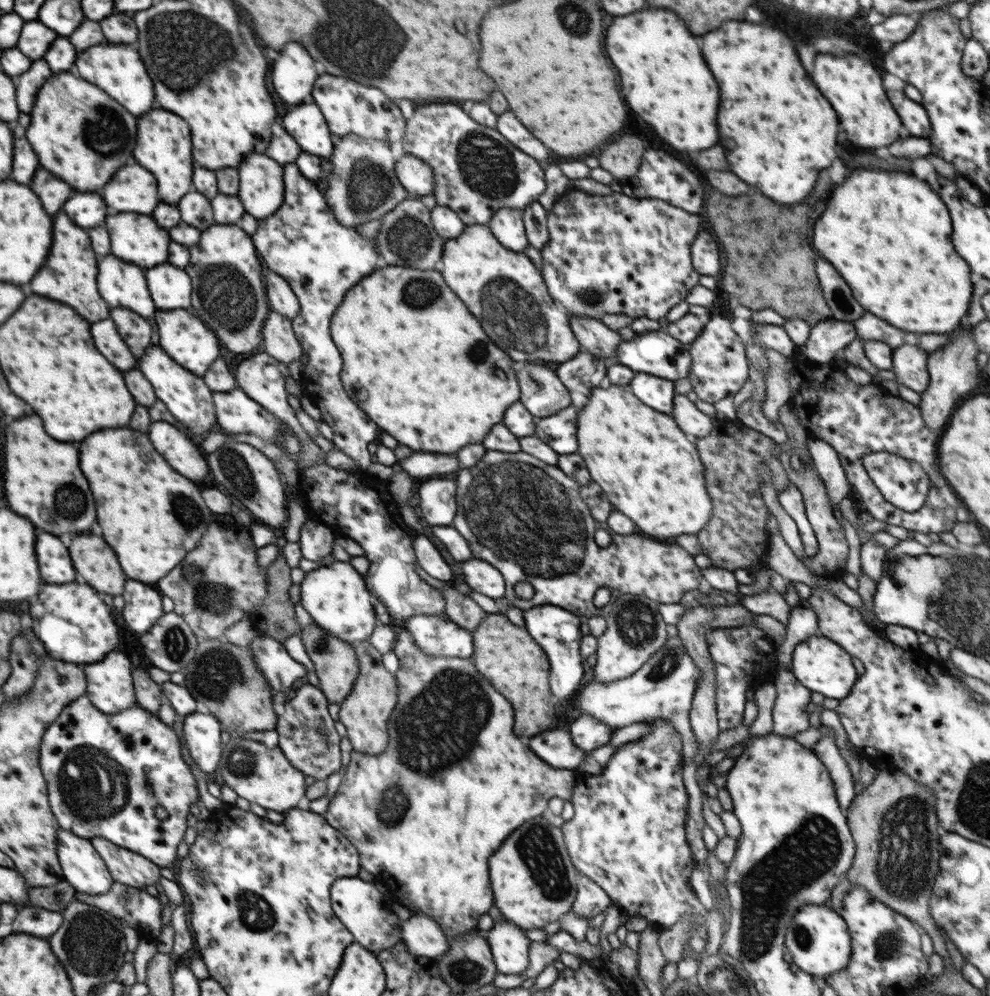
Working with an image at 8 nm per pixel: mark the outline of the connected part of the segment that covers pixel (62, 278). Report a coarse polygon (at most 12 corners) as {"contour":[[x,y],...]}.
{"contour":[[64,212],[34,294],[108,318],[88,232]]}

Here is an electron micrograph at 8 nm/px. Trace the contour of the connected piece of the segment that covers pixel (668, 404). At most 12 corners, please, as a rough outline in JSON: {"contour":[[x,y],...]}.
{"contour":[[639,372],[628,388],[650,408],[672,414],[673,381]]}

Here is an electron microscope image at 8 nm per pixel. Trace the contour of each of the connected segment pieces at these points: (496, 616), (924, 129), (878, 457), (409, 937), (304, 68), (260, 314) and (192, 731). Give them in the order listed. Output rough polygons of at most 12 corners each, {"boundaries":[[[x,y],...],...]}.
{"boundaries":[[[502,613],[474,634],[476,670],[512,704],[516,736],[550,730],[550,664]],[[886,90],[910,135],[927,139],[926,109],[898,90]],[[888,451],[862,464],[888,502],[922,508],[931,484],[920,464]],[[430,916],[401,923],[401,940],[414,956],[440,958],[449,938]],[[288,44],[272,66],[272,86],[302,104],[318,78],[300,44]],[[216,224],[189,248],[192,306],[236,354],[270,307],[254,241]],[[194,711],[183,720],[192,759],[209,776],[220,760],[220,722]]]}

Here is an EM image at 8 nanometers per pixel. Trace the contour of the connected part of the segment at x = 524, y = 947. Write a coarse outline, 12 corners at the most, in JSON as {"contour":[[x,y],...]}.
{"contour":[[507,919],[484,933],[497,972],[526,970],[530,940]]}

